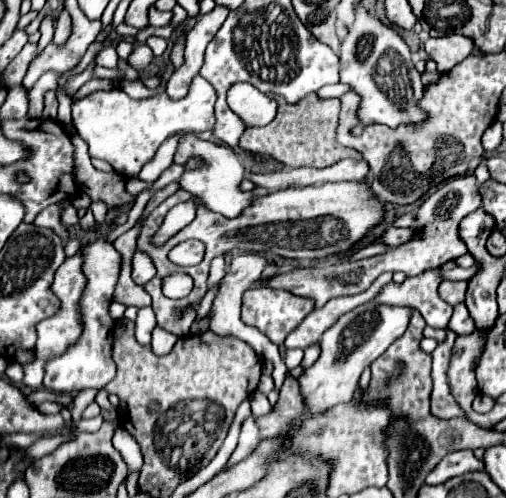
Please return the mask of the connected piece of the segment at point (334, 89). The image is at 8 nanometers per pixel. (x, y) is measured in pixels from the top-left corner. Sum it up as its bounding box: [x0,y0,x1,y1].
[318,82,350,99]

